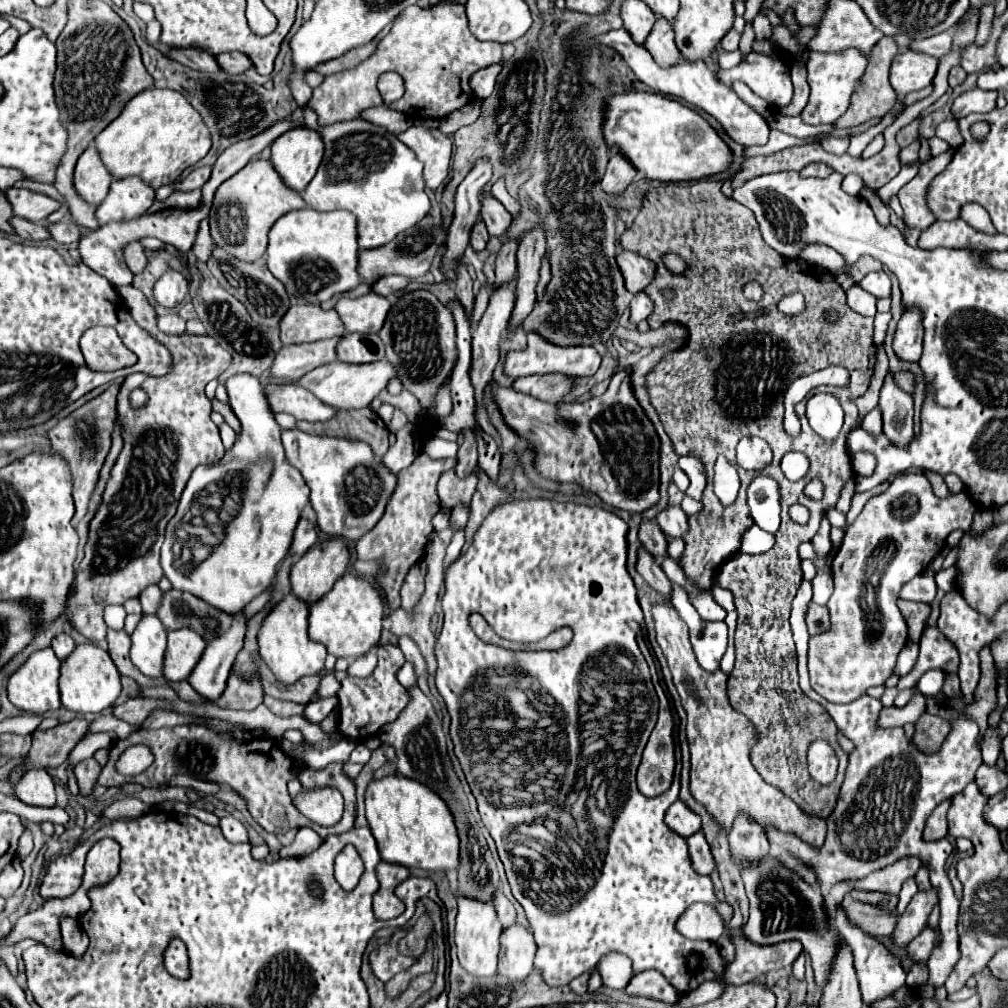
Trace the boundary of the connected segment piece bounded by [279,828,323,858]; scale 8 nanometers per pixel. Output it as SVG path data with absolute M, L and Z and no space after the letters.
M299 828L297 836L295 836L295 842L291 846L283 846L279 850L279 856L281 858L299 858L299 856L307 856L311 850L315 850L319 844L323 842L323 838L311 830L311 828Z

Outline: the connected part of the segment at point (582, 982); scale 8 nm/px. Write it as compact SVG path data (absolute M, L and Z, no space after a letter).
M585 972L585 974L577 976L575 980L569 982L569 988L571 988L575 994L585 994L585 992L587 992L587 980L589 980L589 976L591 976L591 972Z

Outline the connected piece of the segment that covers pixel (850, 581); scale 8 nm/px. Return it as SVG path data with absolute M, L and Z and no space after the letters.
M921 470L897 474L883 494L867 500L863 512L847 530L831 566L835 580L835 592L827 602L831 614L831 630L819 636L811 636L809 640L809 676L811 686L819 696L835 704L847 704L863 696L867 688L885 684L885 680L895 670L901 648L907 644L907 622L897 608L901 588L931 564L953 530L969 530L973 512L975 506L965 492L949 498L937 498Z

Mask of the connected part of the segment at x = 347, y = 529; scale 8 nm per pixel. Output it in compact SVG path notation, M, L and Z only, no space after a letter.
M293 428L283 432L283 446L289 464L303 474L311 488L309 502L317 514L317 526L321 532L357 542L379 522L387 498L395 490L397 476L381 464L381 458L377 458L365 442L305 434Z

